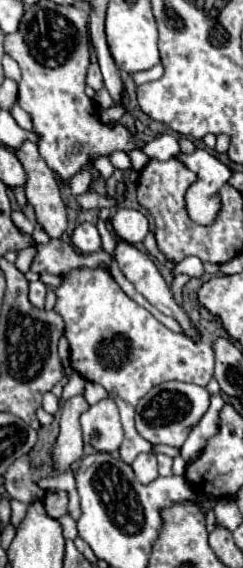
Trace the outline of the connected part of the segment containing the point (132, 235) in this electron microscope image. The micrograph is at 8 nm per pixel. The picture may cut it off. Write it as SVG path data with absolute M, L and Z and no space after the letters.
M119 208L111 216L111 230L125 242L129 244L139 244L149 232L149 220L143 212L139 210L129 210L129 208Z

